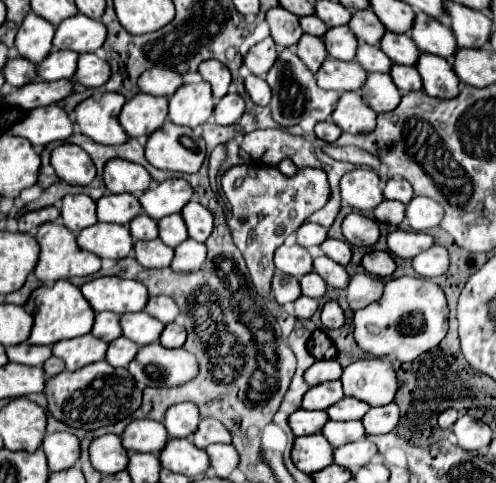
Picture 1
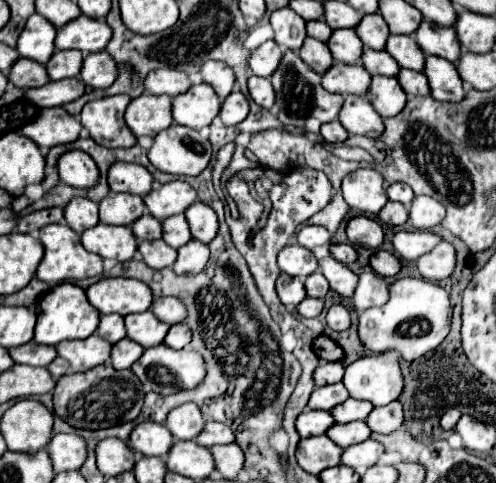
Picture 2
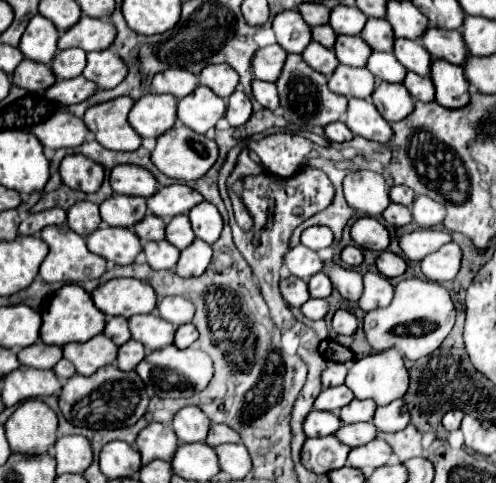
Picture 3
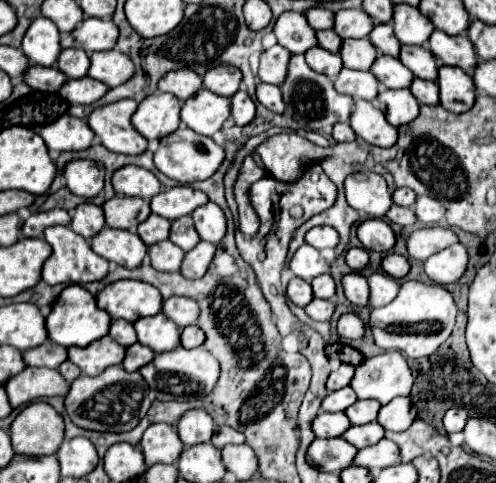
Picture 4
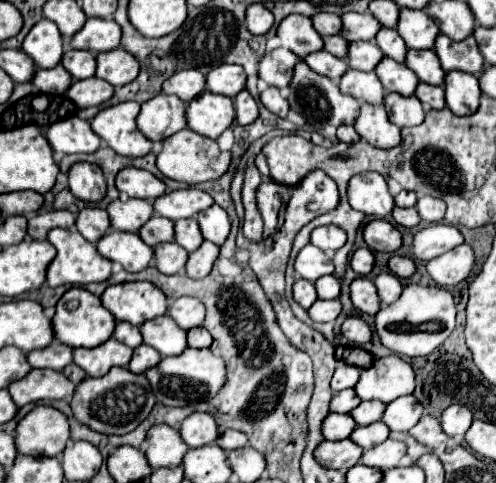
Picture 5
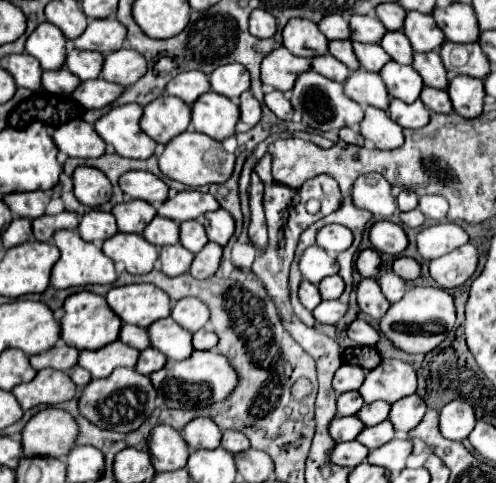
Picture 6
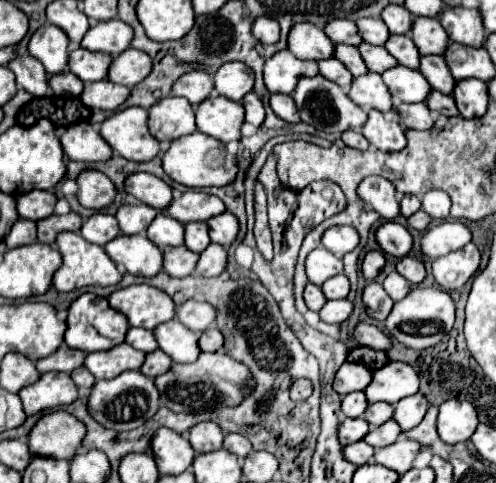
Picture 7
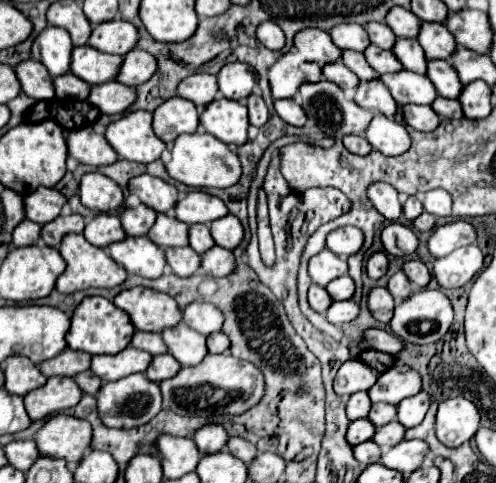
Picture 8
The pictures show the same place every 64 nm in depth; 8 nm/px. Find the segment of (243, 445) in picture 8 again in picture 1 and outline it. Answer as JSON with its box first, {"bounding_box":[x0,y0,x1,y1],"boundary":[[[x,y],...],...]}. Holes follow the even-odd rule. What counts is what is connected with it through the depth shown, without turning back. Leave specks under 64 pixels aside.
{"bounding_box":[190,418,230,448],"boundary":[[[204,418],[198,424],[198,430],[190,436],[190,442],[198,448],[206,448],[208,444],[214,442],[222,442],[222,444],[230,444],[230,432],[214,418]]]}

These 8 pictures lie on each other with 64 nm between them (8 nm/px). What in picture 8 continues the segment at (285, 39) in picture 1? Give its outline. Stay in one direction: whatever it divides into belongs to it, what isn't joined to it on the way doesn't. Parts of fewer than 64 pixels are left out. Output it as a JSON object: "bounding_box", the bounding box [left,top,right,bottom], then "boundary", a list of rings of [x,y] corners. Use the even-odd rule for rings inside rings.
{"bounding_box":[294,28,342,66],"boundary":[[[304,28],[296,32],[294,50],[302,54],[308,62],[318,62],[320,66],[324,62],[336,62],[342,52],[332,44],[328,32],[320,28]]]}

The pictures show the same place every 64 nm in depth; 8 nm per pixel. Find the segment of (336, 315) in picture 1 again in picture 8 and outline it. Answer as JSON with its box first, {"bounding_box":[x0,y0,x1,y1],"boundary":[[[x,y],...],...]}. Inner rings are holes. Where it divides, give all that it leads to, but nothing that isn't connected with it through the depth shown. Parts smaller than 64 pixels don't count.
{"bounding_box":[364,328,402,354],"boundary":[[[368,328],[364,332],[364,342],[380,352],[388,352],[388,354],[396,354],[402,350],[402,340],[398,336],[392,336],[392,332],[384,332],[384,330],[376,330],[376,328]]]}

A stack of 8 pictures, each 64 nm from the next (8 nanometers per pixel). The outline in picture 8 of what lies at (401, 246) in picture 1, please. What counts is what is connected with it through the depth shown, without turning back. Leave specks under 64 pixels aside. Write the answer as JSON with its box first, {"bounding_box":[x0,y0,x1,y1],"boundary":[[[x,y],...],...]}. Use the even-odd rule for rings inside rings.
{"bounding_box":[428,220,476,258],"boundary":[[[456,220],[456,222],[434,228],[432,236],[428,238],[428,252],[434,258],[442,258],[460,246],[472,244],[474,240],[476,240],[474,228],[464,220]]]}

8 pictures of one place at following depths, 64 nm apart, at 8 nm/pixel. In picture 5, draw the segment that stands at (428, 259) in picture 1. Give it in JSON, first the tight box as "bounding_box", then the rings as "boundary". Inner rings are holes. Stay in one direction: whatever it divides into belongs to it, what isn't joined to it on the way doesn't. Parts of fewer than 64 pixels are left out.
{"bounding_box":[426,244,474,286],"boundary":[[[460,244],[432,260],[426,262],[426,270],[430,278],[440,286],[454,286],[462,282],[474,264],[474,254],[468,244]]]}

